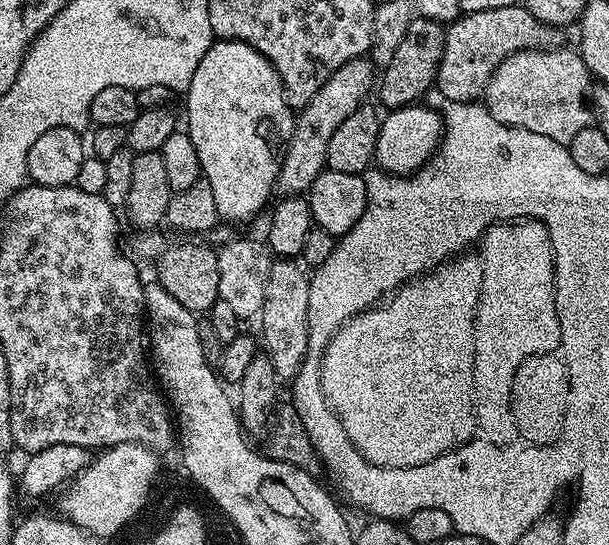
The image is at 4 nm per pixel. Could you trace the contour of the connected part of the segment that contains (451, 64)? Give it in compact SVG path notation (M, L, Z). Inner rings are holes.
M520 4L461 15L447 25L435 87L438 92L440 88L445 101L454 104L479 101L502 61L527 48L559 48L562 44L560 34L559 27L543 24Z

